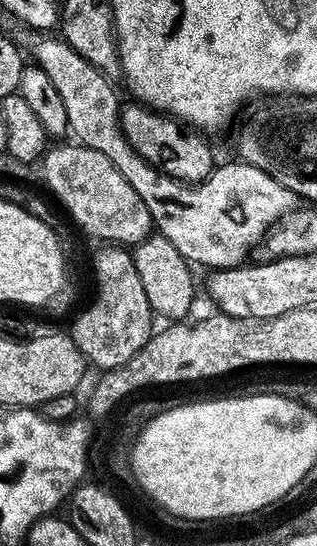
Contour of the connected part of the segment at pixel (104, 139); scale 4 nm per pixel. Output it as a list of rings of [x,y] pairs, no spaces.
[[[43,34],[39,41],[32,46],[31,52],[35,55],[34,63],[45,74],[49,74],[49,82],[57,86],[57,92],[61,94],[61,102],[65,105],[65,116],[69,132],[78,143],[84,144],[86,148],[101,150],[117,170],[121,170],[121,175],[133,190],[137,190],[137,196],[145,202],[145,206],[151,214],[154,227],[158,235],[169,238],[177,250],[192,265],[204,264],[207,270],[218,270],[221,268],[237,268],[248,259],[247,256],[255,247],[264,243],[265,237],[275,228],[277,224],[296,211],[297,197],[293,190],[281,186],[265,170],[257,170],[257,166],[249,166],[242,162],[235,164],[220,163],[215,171],[208,174],[206,178],[198,182],[188,182],[186,180],[175,180],[169,174],[154,168],[145,158],[141,158],[129,146],[125,134],[119,125],[119,109],[121,100],[115,97],[116,85],[108,80],[99,69],[89,63],[73,46],[69,46],[66,40],[56,38],[51,34]]]

